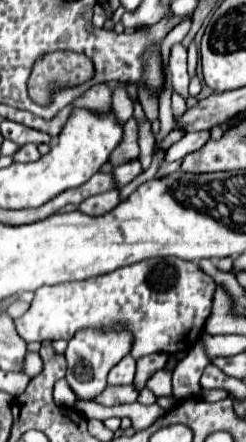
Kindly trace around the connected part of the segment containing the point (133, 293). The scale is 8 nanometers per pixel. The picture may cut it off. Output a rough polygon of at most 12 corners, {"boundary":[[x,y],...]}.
{"boundary":[[152,258],[42,286],[26,340],[128,330],[134,360],[194,346],[214,280]]}

